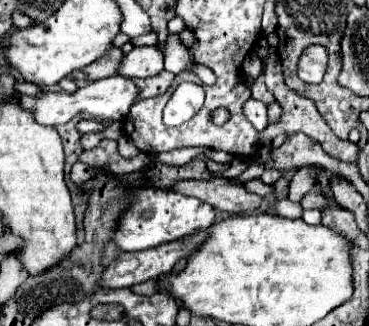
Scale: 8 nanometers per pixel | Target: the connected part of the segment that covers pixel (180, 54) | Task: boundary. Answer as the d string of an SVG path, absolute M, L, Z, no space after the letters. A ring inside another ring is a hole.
M170 34L164 50L164 70L178 74L186 68L186 62L190 62L190 58L186 58L186 46L178 40L176 34Z

